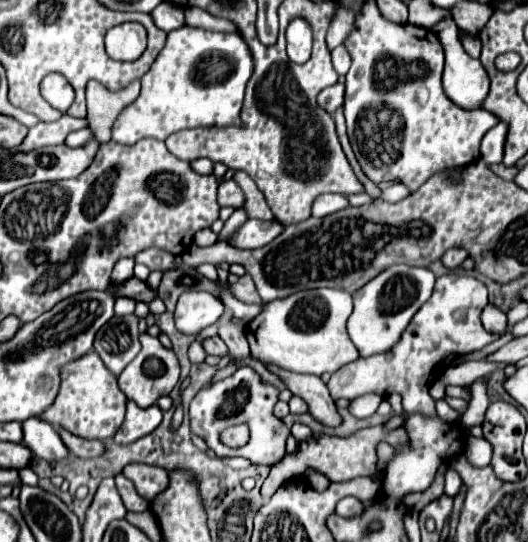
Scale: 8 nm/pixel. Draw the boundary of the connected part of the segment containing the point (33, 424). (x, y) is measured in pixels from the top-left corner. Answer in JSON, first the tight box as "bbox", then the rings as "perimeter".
{"bbox":[24,418,70,460],"perimeter":[[[28,418],[24,424],[24,444],[32,450],[34,456],[42,460],[64,460],[70,456],[66,444],[62,442],[60,434],[40,418]]]}

